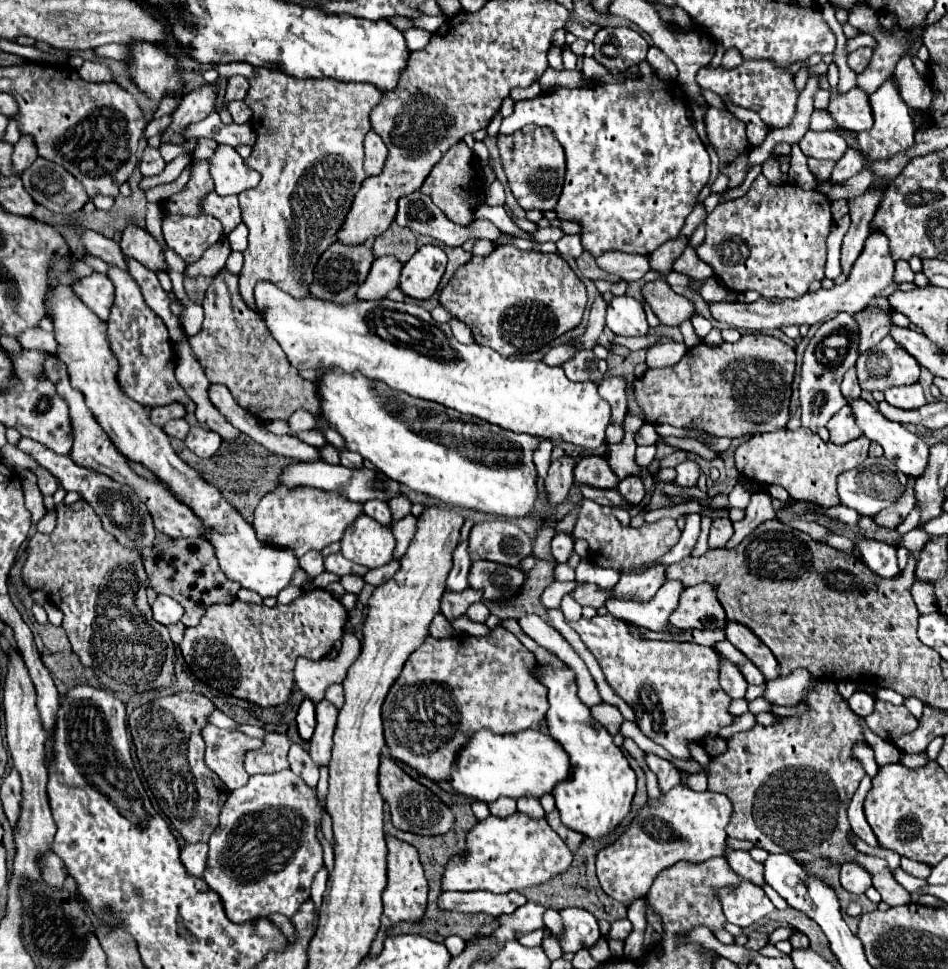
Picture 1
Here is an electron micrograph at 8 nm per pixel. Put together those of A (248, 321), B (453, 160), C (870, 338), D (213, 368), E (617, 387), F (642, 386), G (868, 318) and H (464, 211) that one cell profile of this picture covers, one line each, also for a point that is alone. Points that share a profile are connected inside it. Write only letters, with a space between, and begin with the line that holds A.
A D
B H
C G
E
F

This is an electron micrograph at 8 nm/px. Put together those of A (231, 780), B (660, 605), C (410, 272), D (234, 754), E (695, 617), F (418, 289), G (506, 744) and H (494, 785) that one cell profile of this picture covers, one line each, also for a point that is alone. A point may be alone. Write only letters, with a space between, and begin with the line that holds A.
A D
B
C F
E
G H

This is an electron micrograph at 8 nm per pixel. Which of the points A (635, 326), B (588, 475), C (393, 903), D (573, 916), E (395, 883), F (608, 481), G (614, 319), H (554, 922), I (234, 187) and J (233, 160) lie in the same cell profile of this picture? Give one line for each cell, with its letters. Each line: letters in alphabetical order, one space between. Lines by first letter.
A G
B F
C E
D
H
I J

